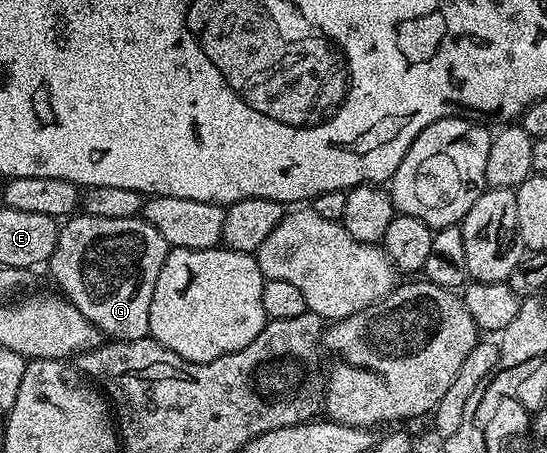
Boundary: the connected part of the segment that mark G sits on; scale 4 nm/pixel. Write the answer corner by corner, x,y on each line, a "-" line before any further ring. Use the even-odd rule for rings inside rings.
75,214
59,227
56,248
48,261
50,276
58,283
63,297
70,301
88,322
102,331
103,337
114,340
144,340
150,336
148,314
152,306
152,294
156,290
156,278
166,261
168,245
160,235
160,230
142,219
141,215
132,218
96,218
85,214

